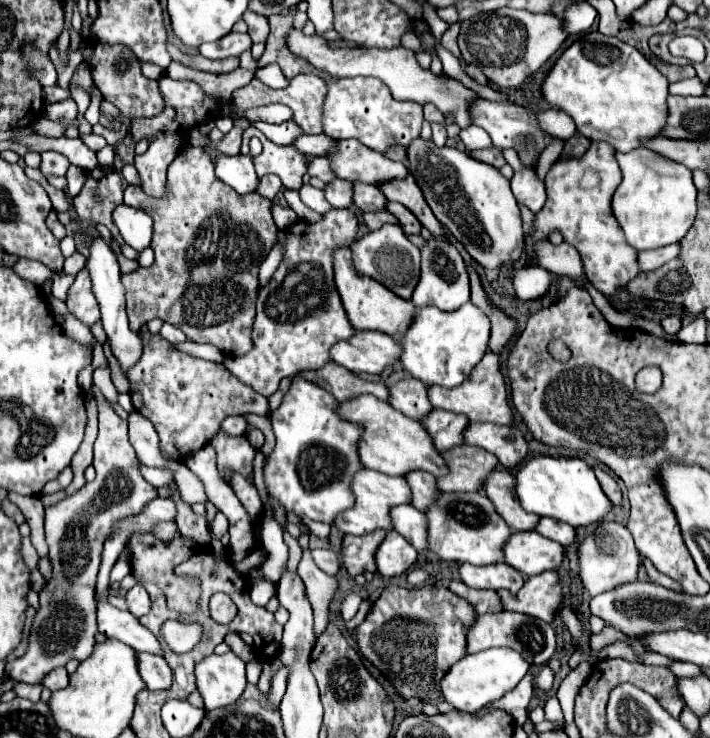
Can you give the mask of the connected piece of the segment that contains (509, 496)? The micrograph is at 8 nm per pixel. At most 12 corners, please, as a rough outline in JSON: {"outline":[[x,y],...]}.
{"outline":[[492,470],[482,492],[514,530],[532,530],[538,516],[522,510],[514,478]]}

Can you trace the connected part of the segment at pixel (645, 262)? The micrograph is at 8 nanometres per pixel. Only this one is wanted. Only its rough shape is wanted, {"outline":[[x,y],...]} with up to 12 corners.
{"outline":[[680,244],[638,254],[640,272],[650,272],[680,254]]}

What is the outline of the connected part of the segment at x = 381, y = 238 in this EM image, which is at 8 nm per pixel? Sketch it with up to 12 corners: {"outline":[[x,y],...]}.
{"outline":[[384,224],[352,246],[352,262],[410,300],[420,250],[398,224]]}

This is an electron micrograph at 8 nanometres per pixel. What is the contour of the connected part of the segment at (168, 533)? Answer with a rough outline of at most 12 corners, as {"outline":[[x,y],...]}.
{"outline":[[160,522],[152,530],[160,540],[172,540],[178,532],[174,522]]}

